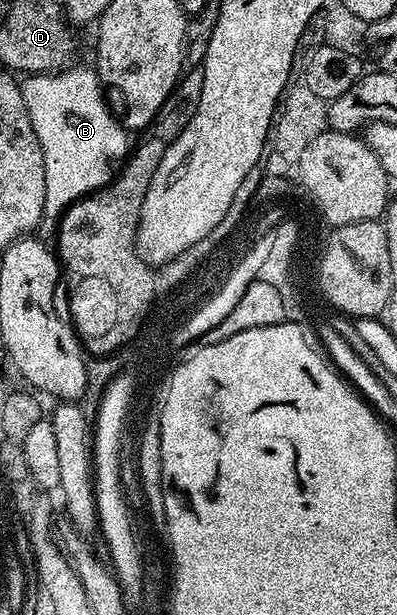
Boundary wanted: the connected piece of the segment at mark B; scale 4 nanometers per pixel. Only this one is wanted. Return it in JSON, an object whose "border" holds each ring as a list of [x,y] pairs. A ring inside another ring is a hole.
{"border":[[[69,65],[51,74],[25,77],[20,87],[22,100],[26,100],[26,112],[30,112],[30,124],[34,124],[34,136],[38,136],[38,144],[42,144],[42,160],[46,164],[46,204],[44,218],[38,227],[41,235],[48,234],[51,230],[53,233],[57,229],[64,211],[73,202],[79,202],[81,198],[87,198],[107,186],[130,153],[129,131],[124,129],[117,115],[115,118],[108,111],[104,94],[100,91],[102,79],[99,73],[91,65],[76,65]]]}

